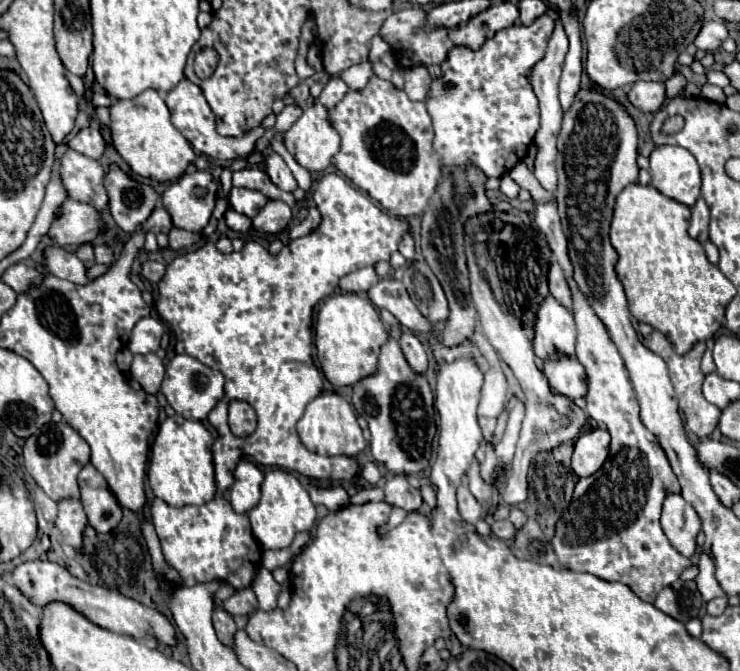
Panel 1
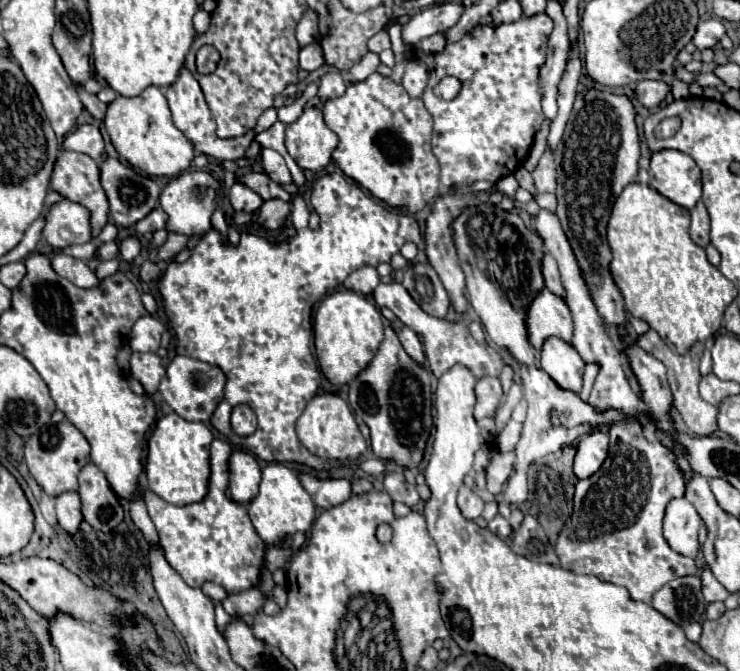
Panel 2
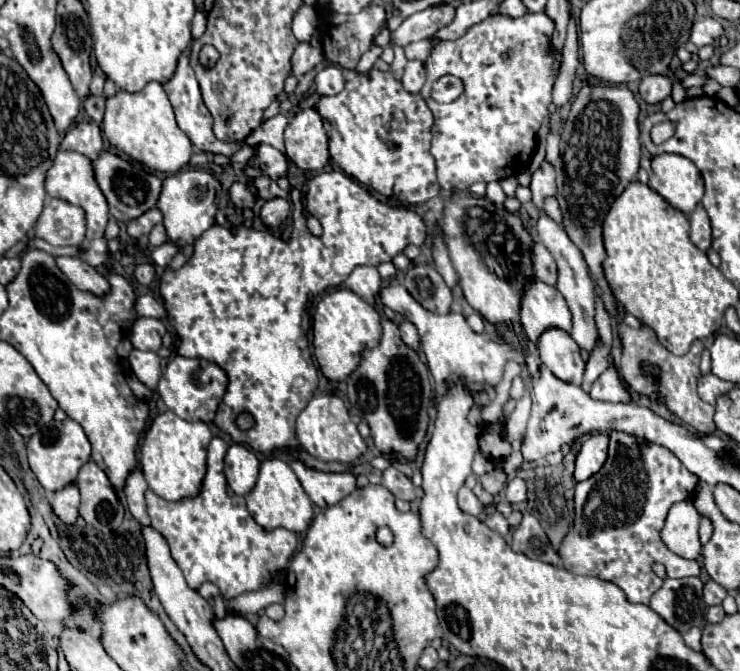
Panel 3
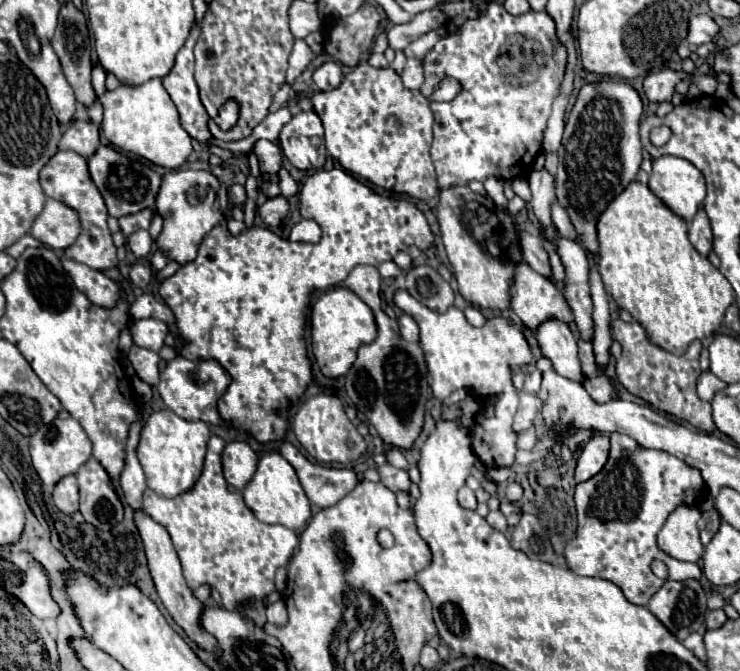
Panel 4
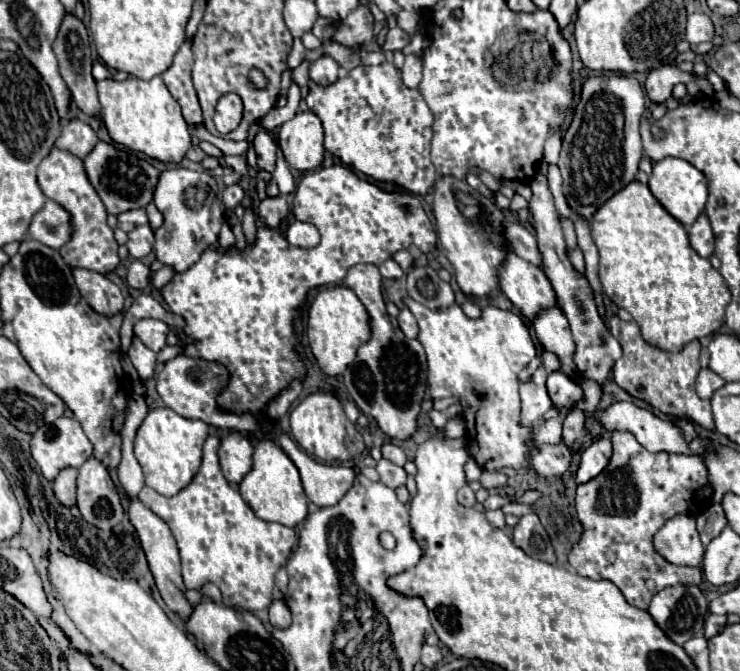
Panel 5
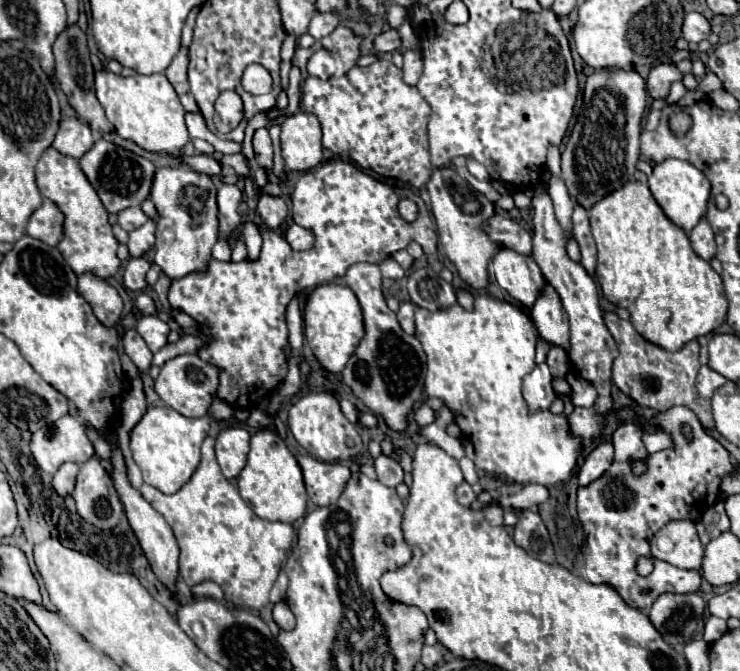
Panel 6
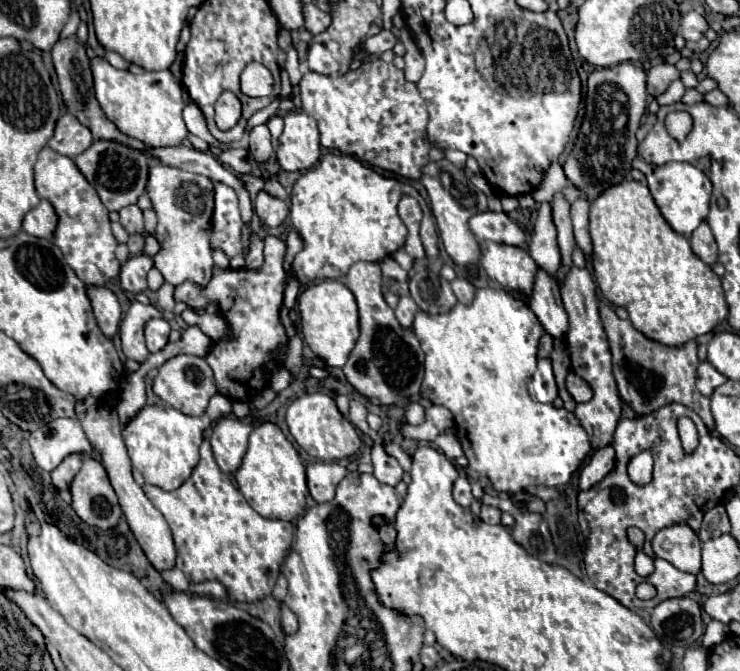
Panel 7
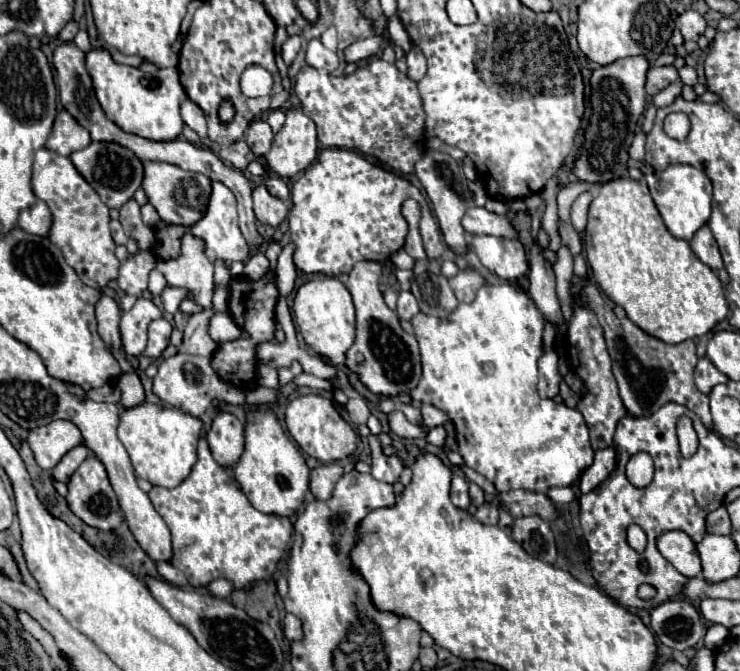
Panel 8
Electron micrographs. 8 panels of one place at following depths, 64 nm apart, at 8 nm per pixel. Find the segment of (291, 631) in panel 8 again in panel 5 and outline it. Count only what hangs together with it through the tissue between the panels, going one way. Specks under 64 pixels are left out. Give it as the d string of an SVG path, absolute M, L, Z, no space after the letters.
M272 602L268 608L270 624L274 628L288 628L290 626L290 616L286 614L286 606L282 602Z

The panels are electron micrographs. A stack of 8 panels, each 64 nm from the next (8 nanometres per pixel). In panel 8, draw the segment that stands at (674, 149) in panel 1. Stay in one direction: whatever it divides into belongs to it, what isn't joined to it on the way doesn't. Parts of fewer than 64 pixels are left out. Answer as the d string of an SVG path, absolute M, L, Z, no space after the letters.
M672 164L660 172L648 174L648 188L652 192L654 204L666 224L666 228L682 240L690 240L694 232L704 226L710 218L710 204L712 204L712 182L710 178L702 172L696 170L694 166L688 164Z

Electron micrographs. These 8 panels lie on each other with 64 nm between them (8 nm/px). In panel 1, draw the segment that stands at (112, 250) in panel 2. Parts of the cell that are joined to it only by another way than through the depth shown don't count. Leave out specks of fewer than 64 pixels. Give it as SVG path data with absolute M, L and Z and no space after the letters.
M96 246L94 248L94 262L96 264L110 264L114 260L114 254L112 254L112 248L110 246Z

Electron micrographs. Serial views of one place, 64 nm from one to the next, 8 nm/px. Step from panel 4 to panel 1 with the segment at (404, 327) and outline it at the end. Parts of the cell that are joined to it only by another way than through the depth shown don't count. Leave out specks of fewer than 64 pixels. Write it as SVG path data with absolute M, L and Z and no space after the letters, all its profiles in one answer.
M404 332L400 338L400 348L410 364L410 368L416 374L424 374L428 370L428 358L424 352L424 346L420 344L420 340L412 334L412 332Z

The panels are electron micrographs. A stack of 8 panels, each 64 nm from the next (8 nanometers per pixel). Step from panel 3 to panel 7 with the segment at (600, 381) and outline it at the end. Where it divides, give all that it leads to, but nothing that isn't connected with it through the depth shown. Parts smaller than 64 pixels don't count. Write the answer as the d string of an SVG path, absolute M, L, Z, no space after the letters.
M573 371L568 372L565 379L566 388L570 392L570 396L576 400L576 402L588 402L593 396L593 391L588 382L584 382L580 376L576 375Z

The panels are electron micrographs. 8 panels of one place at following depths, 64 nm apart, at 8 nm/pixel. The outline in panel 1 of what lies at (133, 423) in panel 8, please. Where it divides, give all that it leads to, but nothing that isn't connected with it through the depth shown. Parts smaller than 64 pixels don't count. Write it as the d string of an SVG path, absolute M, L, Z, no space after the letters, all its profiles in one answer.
M180 414L166 418L152 444L152 458L148 466L148 482L156 498L162 498L170 506L206 504L216 494L214 462L212 462L212 434L202 422L186 420Z

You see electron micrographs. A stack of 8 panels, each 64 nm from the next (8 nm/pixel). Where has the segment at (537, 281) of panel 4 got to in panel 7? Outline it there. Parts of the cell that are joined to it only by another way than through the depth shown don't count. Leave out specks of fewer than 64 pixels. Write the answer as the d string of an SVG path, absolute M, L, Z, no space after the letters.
M480 240L480 248L480 264L486 274L490 274L490 278L498 280L504 288L518 290L526 298L532 296L538 266L526 250L508 244L496 244L490 240Z

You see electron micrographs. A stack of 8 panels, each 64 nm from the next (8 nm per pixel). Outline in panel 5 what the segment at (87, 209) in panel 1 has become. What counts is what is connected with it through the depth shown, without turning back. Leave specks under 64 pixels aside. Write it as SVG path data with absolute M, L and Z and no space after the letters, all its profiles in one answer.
M46 200L44 208L32 218L28 236L52 246L54 250L60 250L72 236L70 214L58 202Z

